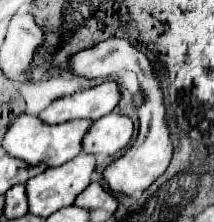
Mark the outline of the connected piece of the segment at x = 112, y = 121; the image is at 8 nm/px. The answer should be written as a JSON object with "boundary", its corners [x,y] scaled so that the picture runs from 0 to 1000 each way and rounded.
{"boundary":[[[505,509],[439,545],[411,608],[393,617],[393,680],[439,698],[551,698],[617,626],[617,536],[570,509]]]}

